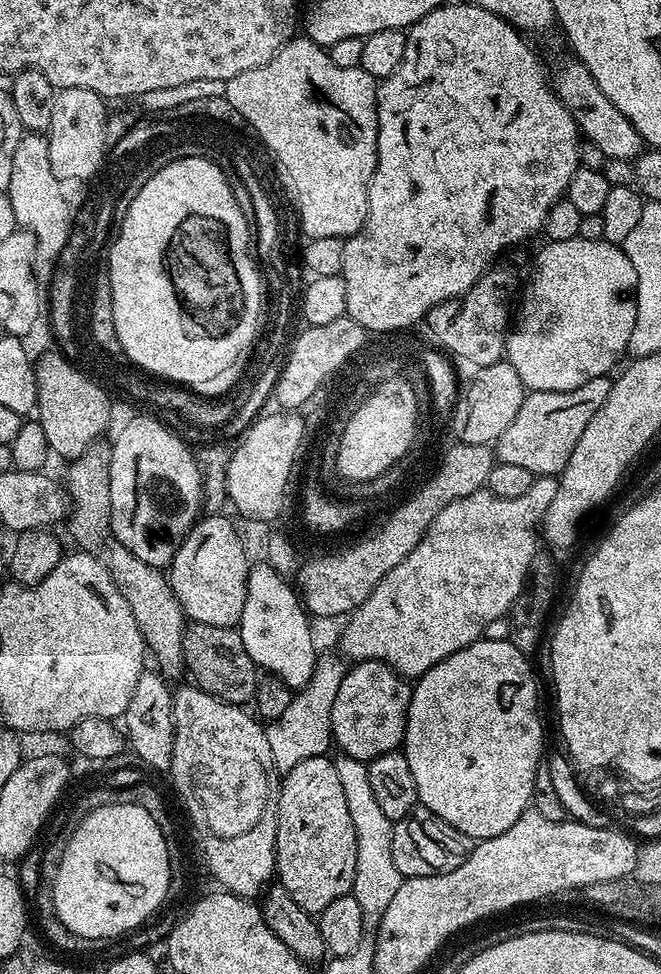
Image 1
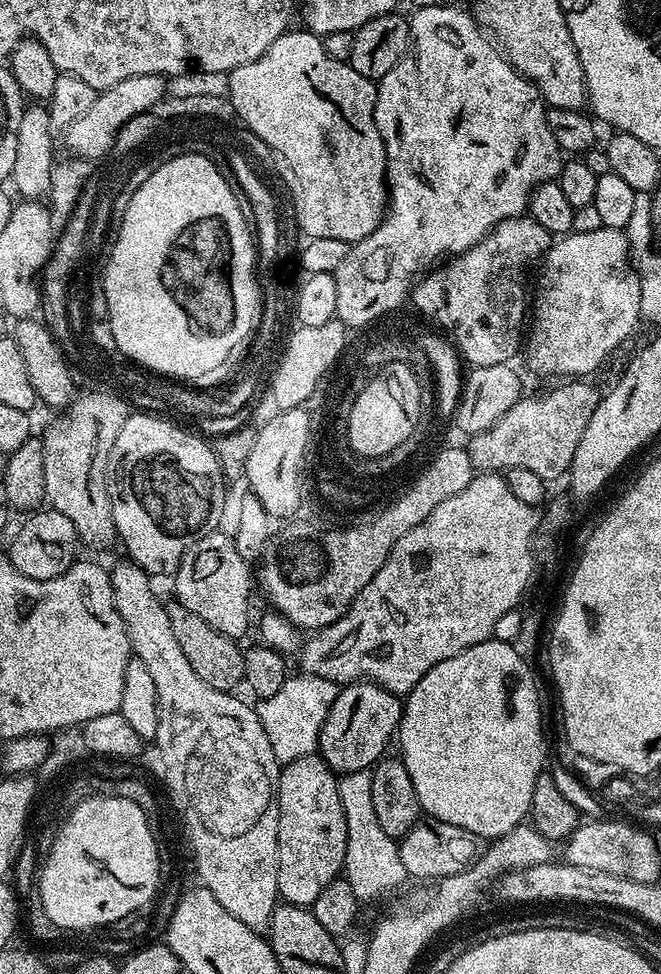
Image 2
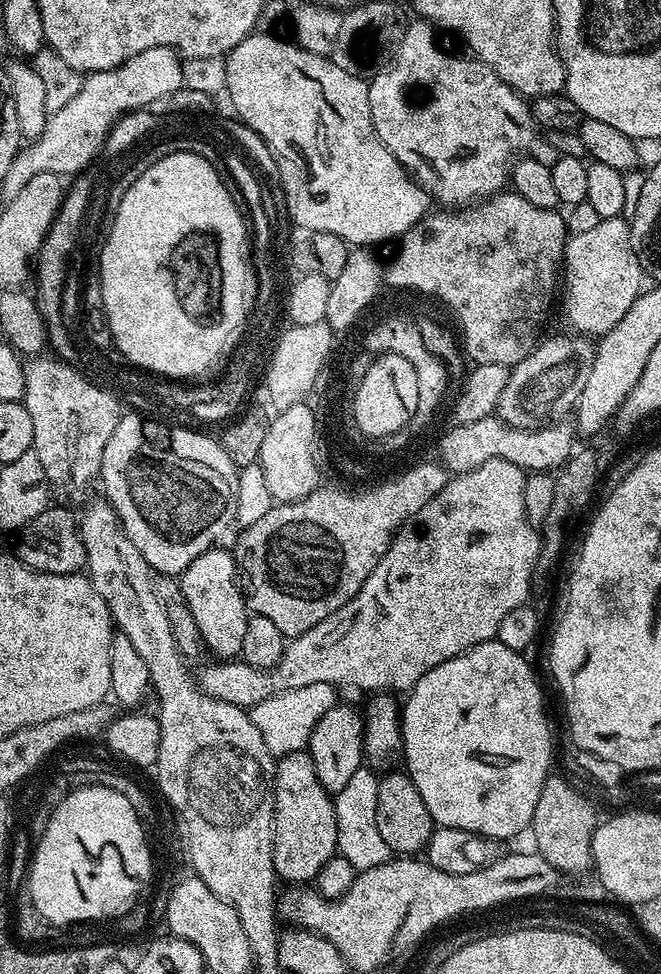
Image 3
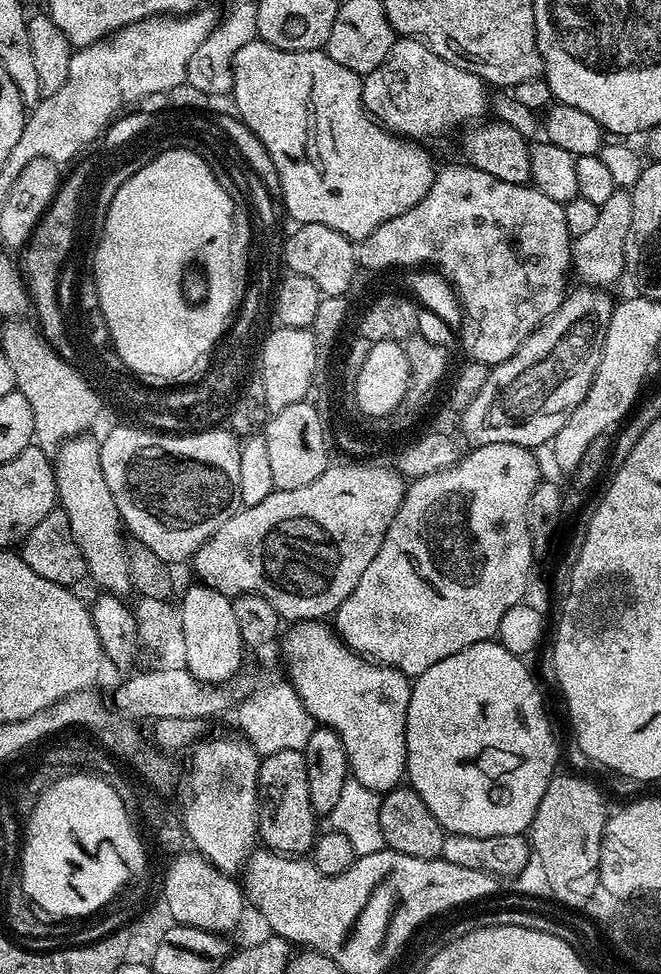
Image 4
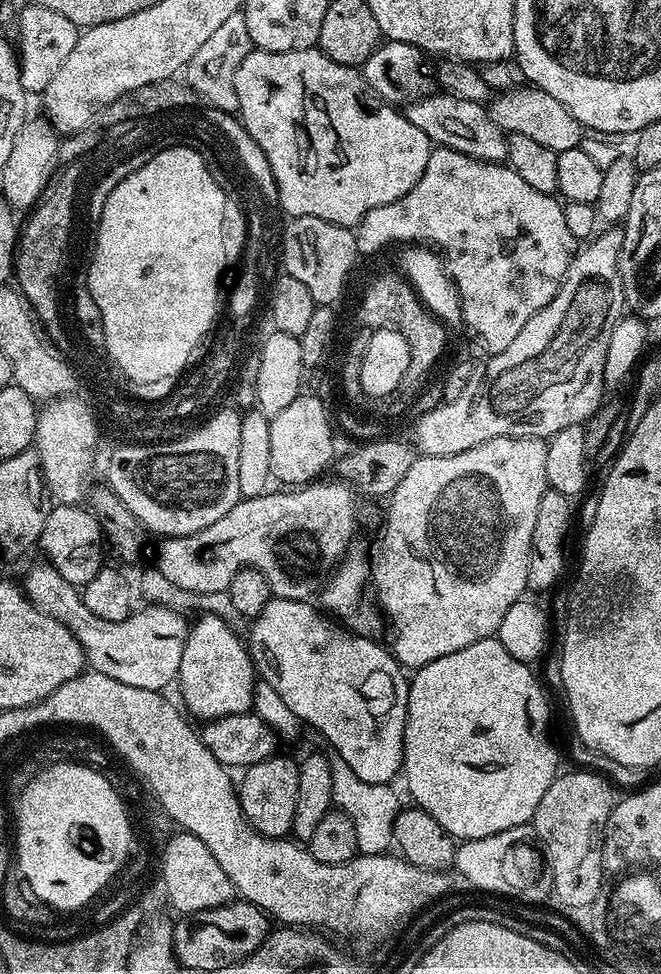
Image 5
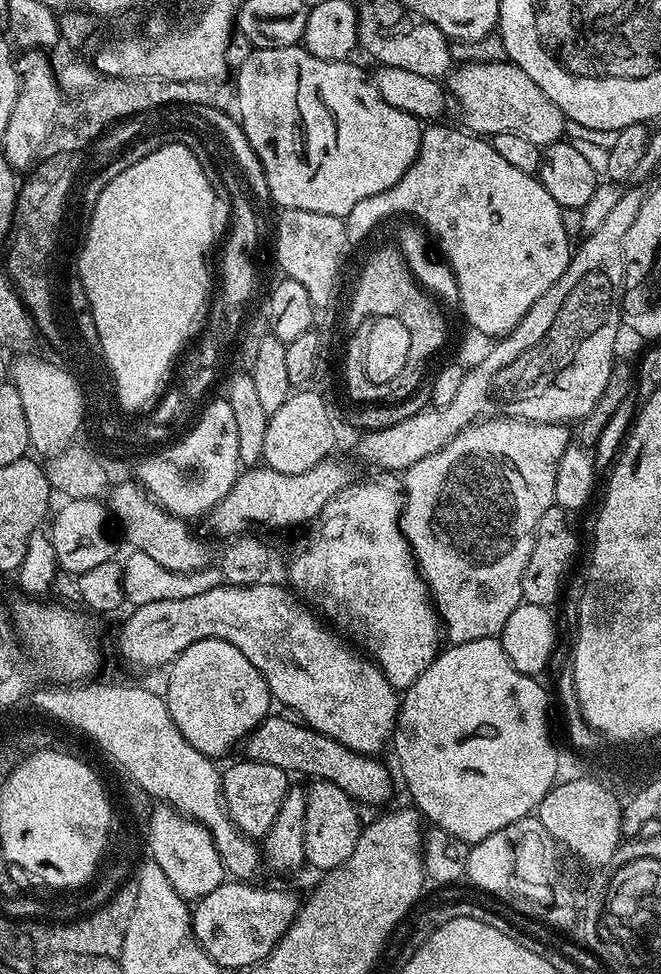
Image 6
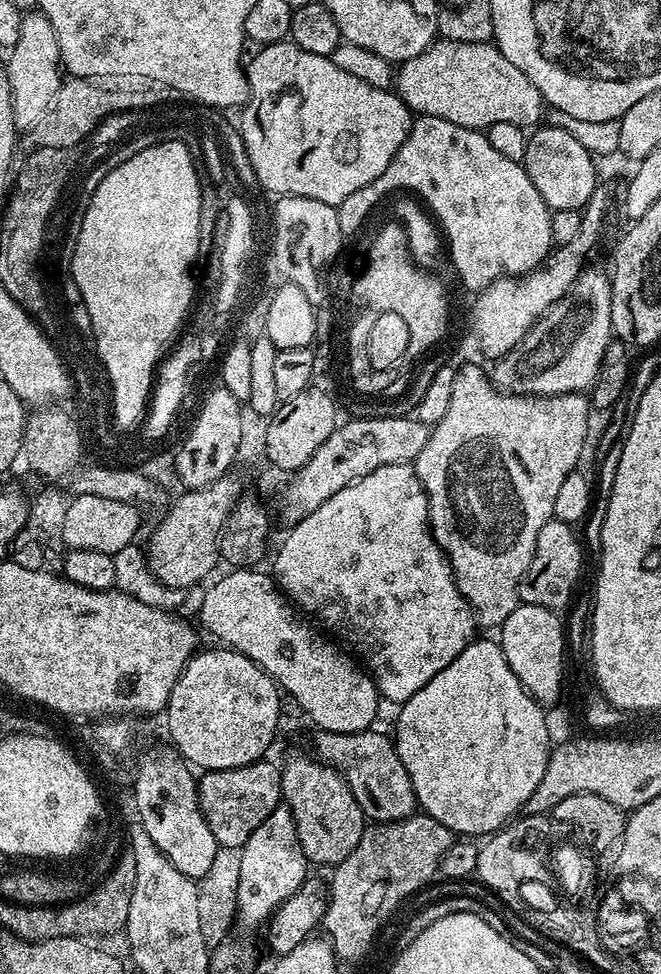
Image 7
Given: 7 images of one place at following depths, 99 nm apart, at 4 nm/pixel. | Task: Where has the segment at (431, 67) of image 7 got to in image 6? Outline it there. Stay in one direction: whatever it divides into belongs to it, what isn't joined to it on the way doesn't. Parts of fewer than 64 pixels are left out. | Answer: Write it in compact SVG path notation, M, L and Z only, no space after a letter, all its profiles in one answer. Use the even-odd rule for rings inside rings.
M484 61L481 64L461 63L447 77L446 88L451 99L460 103L460 116L467 131L481 137L509 132L519 134L530 142L547 146L557 143L565 135L566 117L546 94L538 82L517 64L505 61Z

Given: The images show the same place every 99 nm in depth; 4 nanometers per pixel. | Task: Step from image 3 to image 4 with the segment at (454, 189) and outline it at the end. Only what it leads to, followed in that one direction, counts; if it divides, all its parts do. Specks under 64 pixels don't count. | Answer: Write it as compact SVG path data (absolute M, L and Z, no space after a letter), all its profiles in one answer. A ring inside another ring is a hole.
M415 38L397 39L386 62L382 62L382 66L378 66L378 70L369 76L363 77L362 83L364 106L368 109L368 115L397 136L417 142L436 140L455 128L463 129L469 122L483 121L490 112L490 92L484 81L466 70L458 70L458 66L450 66L450 62L438 58L438 54L434 54L434 50L430 50L430 46L423 40Z

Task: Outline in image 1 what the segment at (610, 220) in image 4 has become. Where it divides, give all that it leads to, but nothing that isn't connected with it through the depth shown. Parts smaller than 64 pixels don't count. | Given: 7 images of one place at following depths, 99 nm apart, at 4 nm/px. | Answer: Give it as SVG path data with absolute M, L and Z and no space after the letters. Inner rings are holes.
M575 236L572 240L553 240L545 245L532 264L532 273L524 288L524 301L521 304L519 301L508 333L506 359L518 370L518 378L522 378L525 389L565 392L590 382L590 378L608 376L620 355L627 353L635 324L638 277L623 247L606 239L587 240Z

